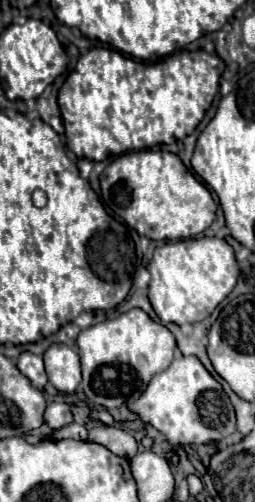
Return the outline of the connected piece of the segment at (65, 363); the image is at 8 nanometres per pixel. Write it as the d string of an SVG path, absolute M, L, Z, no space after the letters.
M51 344L45 350L45 372L49 382L59 390L59 392L75 392L75 388L81 382L81 364L79 356L73 348L67 344Z

